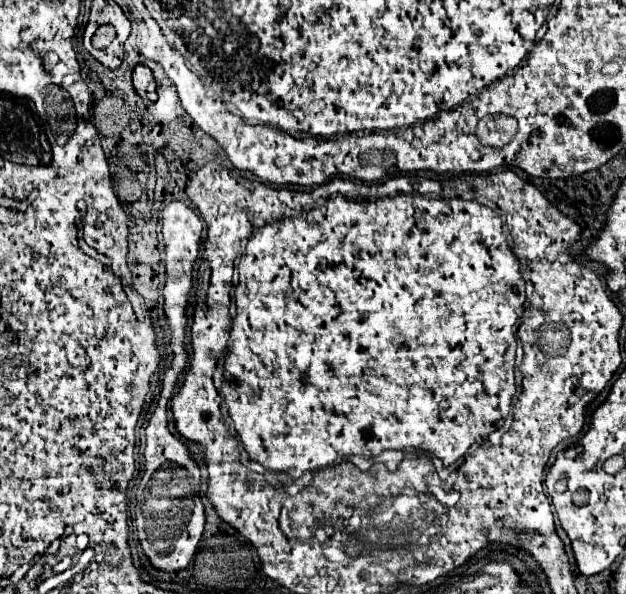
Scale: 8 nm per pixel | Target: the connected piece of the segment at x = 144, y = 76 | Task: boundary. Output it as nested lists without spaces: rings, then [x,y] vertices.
[[[135,65],[135,69],[133,69],[133,87],[135,87],[135,91],[141,99],[149,99],[149,101],[157,99],[155,79],[153,79],[153,73],[151,73],[149,67]]]

